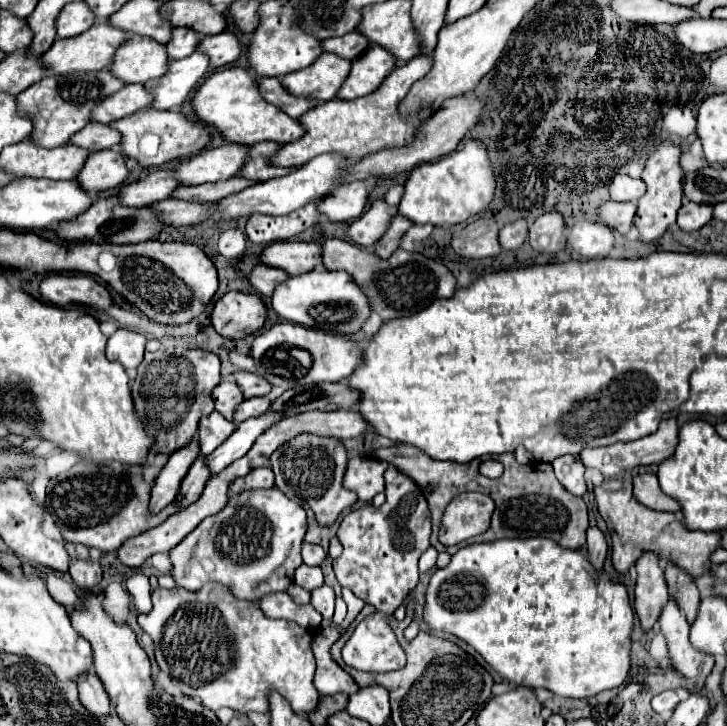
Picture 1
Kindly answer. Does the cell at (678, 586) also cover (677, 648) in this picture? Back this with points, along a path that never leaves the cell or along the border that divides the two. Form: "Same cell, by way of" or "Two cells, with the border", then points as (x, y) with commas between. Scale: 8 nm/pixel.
Two cells, with the border (671, 598), (674, 599), (674, 601), (678, 604), (678, 607), (683, 611), (683, 616), (686, 616), (688, 623), (691, 624)

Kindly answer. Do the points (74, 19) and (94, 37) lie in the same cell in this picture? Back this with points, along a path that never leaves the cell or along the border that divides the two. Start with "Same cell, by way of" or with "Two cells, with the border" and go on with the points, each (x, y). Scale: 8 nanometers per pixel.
Two cells, with the border (57, 38), (69, 39), (70, 37), (77, 37), (90, 29), (98, 21)

